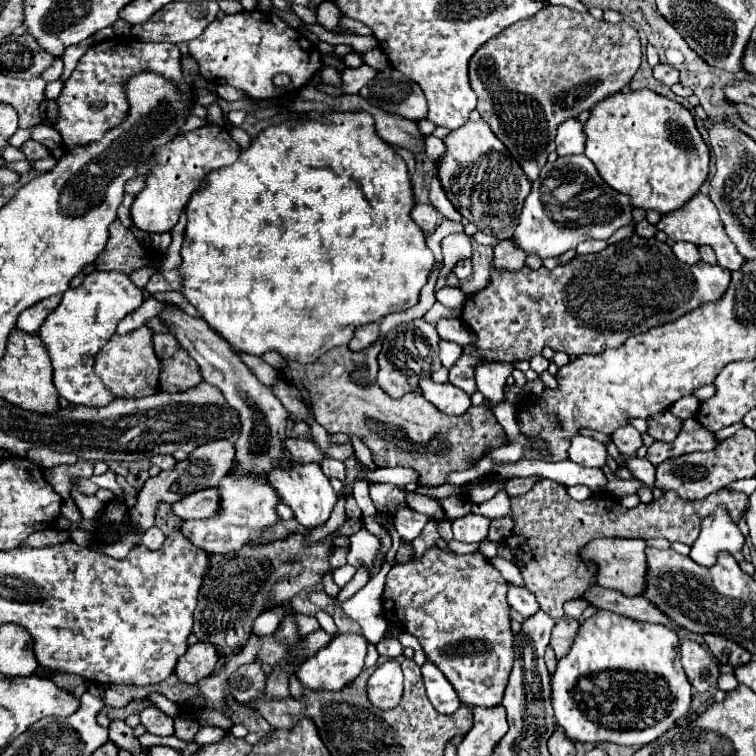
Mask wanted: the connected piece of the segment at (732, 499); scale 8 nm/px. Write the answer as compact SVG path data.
M540 479L528 493L510 499L512 503L510 515L516 519L516 525L505 544L514 554L513 561L525 563L521 575L524 577L526 589L536 595L540 609L556 621L564 615L562 605L566 601L578 599L588 587L594 585L596 569L592 565L584 565L578 559L578 549L584 547L588 541L598 537L640 537L640 539L664 537L668 541L680 541L692 545L700 533L704 501L708 501L708 511L714 511L716 505L724 505L734 521L738 521L748 501L746 493L730 493L730 491L718 491L700 501L686 501L680 499L676 493L666 491L664 497L648 505L624 509L616 503L612 495L604 493L604 497L606 497L604 501L592 497L586 501L574 501L566 493L564 485L550 479Z

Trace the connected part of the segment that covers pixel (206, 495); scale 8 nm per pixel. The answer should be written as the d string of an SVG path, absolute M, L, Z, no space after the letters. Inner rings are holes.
M216 489L196 491L184 497L182 501L174 503L172 511L180 519L210 519L212 515L216 515L216 511L220 511L220 493Z

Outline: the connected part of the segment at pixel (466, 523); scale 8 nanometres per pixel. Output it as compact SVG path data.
M464 515L456 521L452 521L452 531L454 531L454 539L462 541L462 543L480 543L488 537L488 525L490 519L482 517L482 515Z

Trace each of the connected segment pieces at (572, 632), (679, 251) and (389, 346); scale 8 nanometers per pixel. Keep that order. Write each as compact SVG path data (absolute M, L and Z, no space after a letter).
M566 615L554 625L550 647L554 649L558 659L568 655L568 647L572 647L572 639L576 639L576 629L580 629L580 621Z
M676 241L676 245L672 247L674 255L686 263L686 265L694 265L696 261L700 261L700 255L698 255L698 247L694 243L686 243L686 241Z
M414 319L410 323L402 323L402 325L394 327L386 335L386 339L382 343L382 351L378 355L380 387L394 399L398 399L410 391L416 391L418 381L430 379L432 373L442 367L440 357L438 357L438 353L440 353L438 343L440 343L440 337L436 333L436 327L426 323L424 319Z

